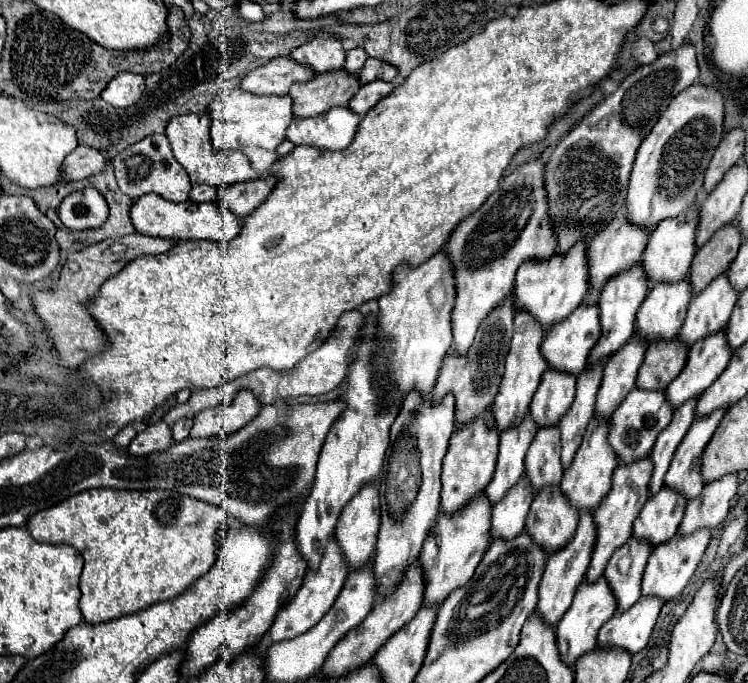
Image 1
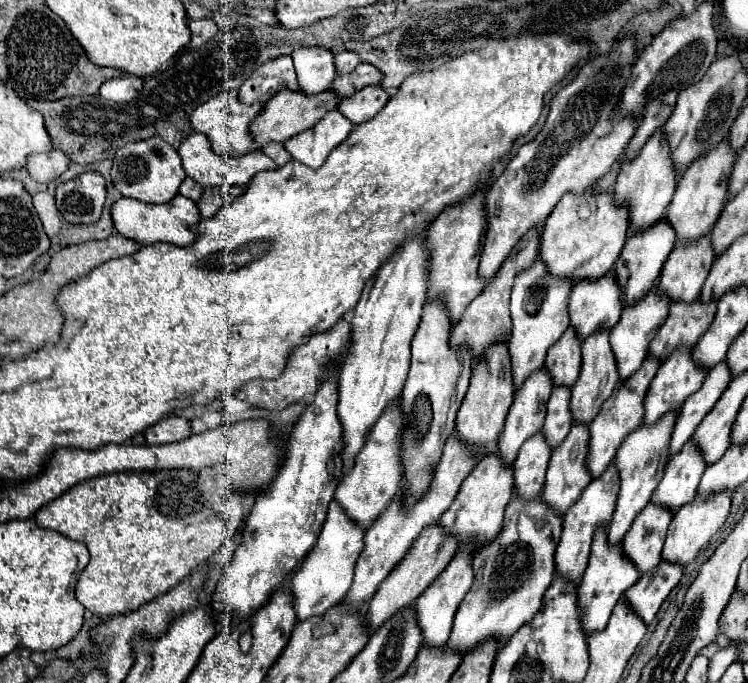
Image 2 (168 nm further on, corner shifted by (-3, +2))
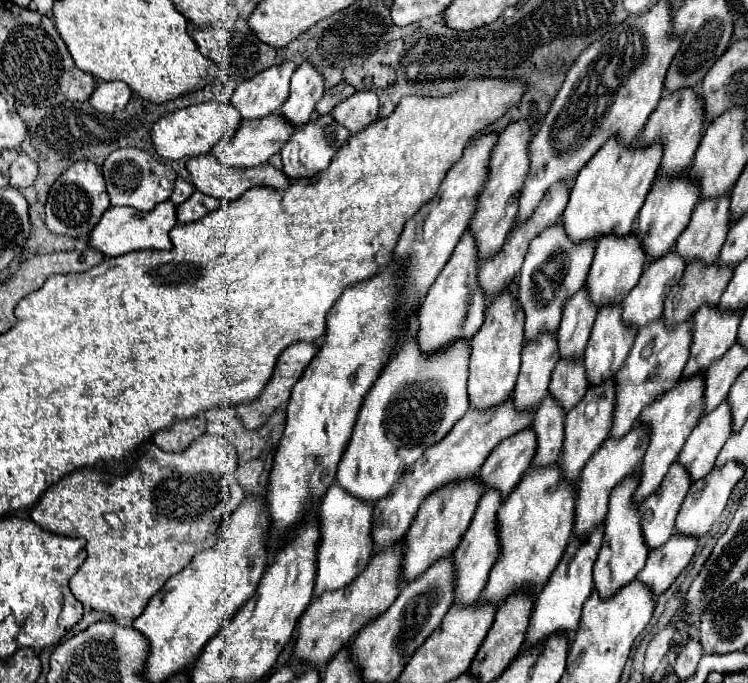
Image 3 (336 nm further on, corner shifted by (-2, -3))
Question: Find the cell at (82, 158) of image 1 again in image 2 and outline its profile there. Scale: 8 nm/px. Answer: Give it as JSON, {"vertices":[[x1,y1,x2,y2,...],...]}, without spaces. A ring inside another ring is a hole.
{"vertices":[[52,150,46,154,32,154,30,162,26,162,26,170,36,182,54,182,68,168,68,164,70,160,64,152]]}

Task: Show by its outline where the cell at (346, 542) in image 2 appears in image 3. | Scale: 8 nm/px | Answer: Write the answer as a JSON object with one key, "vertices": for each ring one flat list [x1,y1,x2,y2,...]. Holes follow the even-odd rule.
{"vertices":[[337,483,329,489,329,495,319,505,319,543,317,543,317,577,313,595,319,597,325,591,337,591,347,587,357,575,369,565,369,523,371,523,373,507,365,507,365,503,357,503,351,495,345,495]]}

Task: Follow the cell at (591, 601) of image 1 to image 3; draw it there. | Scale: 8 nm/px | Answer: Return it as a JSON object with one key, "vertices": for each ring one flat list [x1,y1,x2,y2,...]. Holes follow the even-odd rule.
{"vertices":[[625,479,621,487,615,487,609,497,609,509,605,515,605,535,603,545,599,549,597,561,595,561,595,589,599,593,599,599,611,599,621,587,629,585,637,573,645,567,647,551,645,543,641,543,641,525,637,523,637,511,629,511,629,495,633,495,633,479]]}

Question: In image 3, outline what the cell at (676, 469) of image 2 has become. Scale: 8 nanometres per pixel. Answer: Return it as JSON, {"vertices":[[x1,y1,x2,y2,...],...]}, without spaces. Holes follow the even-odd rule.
{"vertices":[[723,401,717,411,701,417,697,427,691,431,687,443,683,445,677,461,689,473,691,483,703,479,713,469,713,463,729,439,731,433,731,419,729,407]]}

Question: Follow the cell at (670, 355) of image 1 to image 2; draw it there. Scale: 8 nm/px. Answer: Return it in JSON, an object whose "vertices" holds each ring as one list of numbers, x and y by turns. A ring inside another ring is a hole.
{"vertices":[[694,300,690,306,684,302,672,302,670,314,656,338,650,342,648,352,660,360,666,360,678,346,694,346,710,326,714,314,716,302,714,306,702,306,698,300]]}

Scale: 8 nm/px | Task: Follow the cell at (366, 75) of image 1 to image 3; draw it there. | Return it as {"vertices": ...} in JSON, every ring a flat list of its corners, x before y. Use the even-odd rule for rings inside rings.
{"vertices":[[339,83,339,85,329,87,329,89,325,91,325,95,321,97,321,101,317,103,315,109,317,109,319,115,331,113,337,103,341,103,343,99,347,99,347,97,351,97,351,95,355,95,355,93,357,93,357,89,355,89,353,85,349,85,349,83]]}

